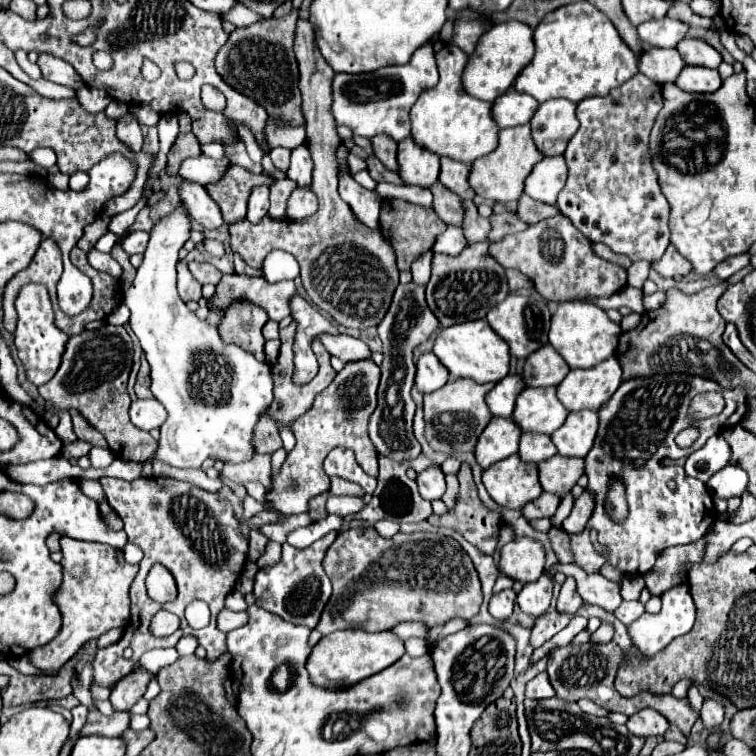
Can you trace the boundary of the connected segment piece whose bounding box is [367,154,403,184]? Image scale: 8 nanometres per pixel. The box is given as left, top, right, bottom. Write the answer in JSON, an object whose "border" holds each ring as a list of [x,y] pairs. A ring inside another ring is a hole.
{"border":[[[373,154],[367,158],[367,170],[369,170],[369,174],[371,174],[371,178],[373,180],[377,180],[377,182],[381,182],[381,180],[385,180],[385,182],[391,182],[391,184],[403,184],[403,180],[401,180],[401,176],[397,174],[397,172],[391,172],[391,170],[387,170]]]}

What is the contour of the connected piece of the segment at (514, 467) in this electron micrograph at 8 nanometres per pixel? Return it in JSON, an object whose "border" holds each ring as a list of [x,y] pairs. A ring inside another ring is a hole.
{"border":[[[519,454],[489,466],[483,472],[483,484],[499,506],[513,510],[521,510],[543,492],[537,466],[533,462],[521,462]]]}

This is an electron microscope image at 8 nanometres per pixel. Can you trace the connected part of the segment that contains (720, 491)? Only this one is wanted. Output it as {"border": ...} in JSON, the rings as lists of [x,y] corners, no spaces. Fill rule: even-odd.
{"border":[[[729,464],[723,470],[719,470],[715,476],[711,476],[707,488],[711,490],[713,498],[721,498],[721,500],[741,496],[743,490],[747,488],[747,472],[739,466]]]}

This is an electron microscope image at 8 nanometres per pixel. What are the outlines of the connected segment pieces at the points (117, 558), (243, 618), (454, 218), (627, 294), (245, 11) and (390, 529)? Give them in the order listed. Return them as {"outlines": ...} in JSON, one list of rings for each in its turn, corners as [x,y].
{"outlines":[[[[67,536],[60,538],[61,552],[63,552],[63,584],[55,592],[53,600],[63,616],[63,626],[59,634],[41,648],[31,650],[27,656],[33,666],[41,670],[57,670],[65,662],[69,662],[87,642],[99,638],[103,632],[111,628],[125,628],[129,622],[129,584],[133,582],[139,564],[129,564],[123,558],[123,552],[111,546],[95,544],[95,542],[81,542]]],[[[221,610],[219,618],[217,618],[217,628],[223,632],[231,632],[235,628],[241,628],[249,622],[249,614],[247,612],[233,612],[233,610]]],[[[439,182],[429,186],[429,190],[431,190],[433,200],[435,200],[433,210],[437,212],[437,216],[447,224],[461,226],[461,222],[463,222],[463,202],[461,202],[461,198],[455,192],[447,190]]],[[[625,286],[619,294],[613,294],[611,298],[599,298],[599,300],[593,300],[593,302],[597,302],[597,306],[603,306],[605,310],[627,306],[627,308],[631,308],[633,312],[641,314],[641,312],[643,312],[641,298],[643,298],[643,292],[641,292],[641,290],[635,290],[633,286]]],[[[235,6],[235,10],[231,10],[231,14],[227,14],[225,20],[233,22],[237,28],[245,28],[245,26],[251,26],[251,24],[263,20],[263,16],[251,12],[247,6]]],[[[380,520],[374,525],[374,528],[384,538],[391,538],[399,531],[399,524],[391,520]]]]}

